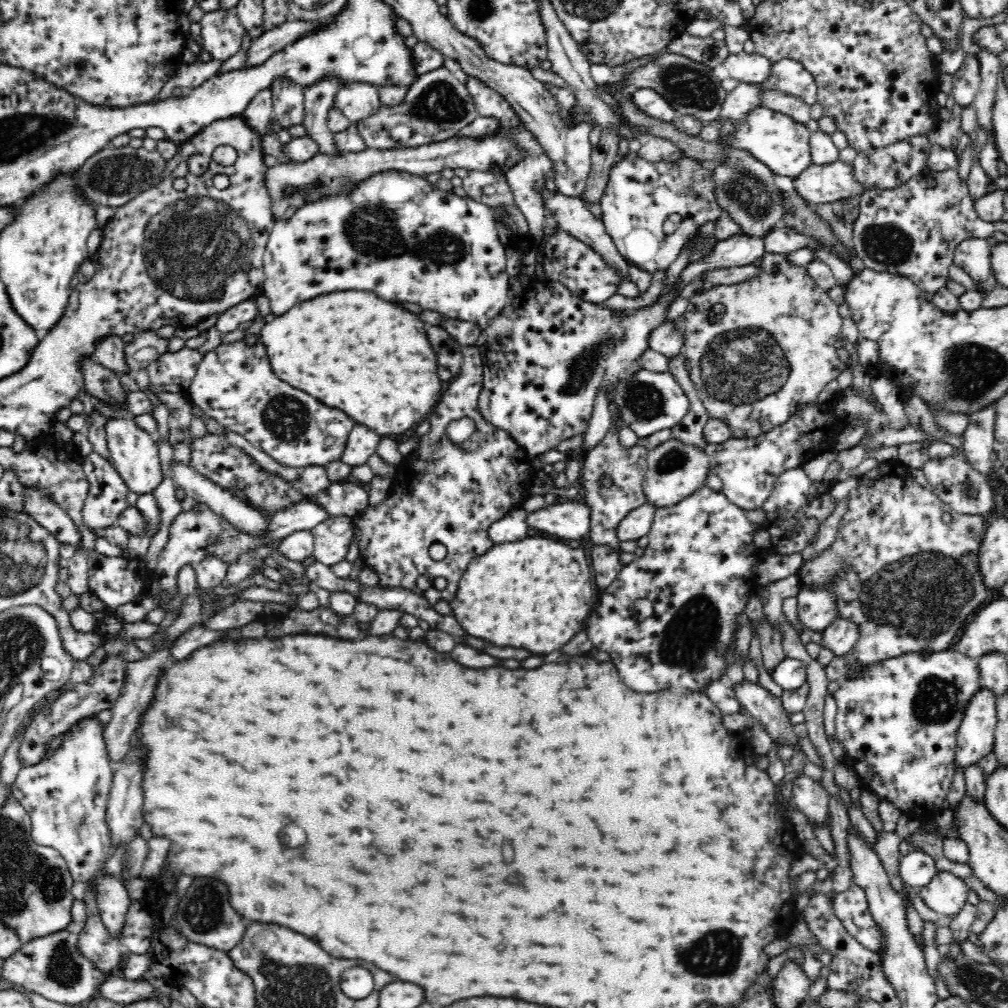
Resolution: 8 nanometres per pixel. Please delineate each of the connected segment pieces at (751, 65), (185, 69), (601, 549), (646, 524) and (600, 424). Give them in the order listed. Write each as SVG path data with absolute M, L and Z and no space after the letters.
M742 52L738 55L731 55L723 63L729 76L738 82L760 84L772 74L773 61L760 54L746 54Z
M210 60L209 62L199 61L180 66L176 70L176 74L165 82L165 86L162 86L162 90L156 94L156 98L152 101L164 99L176 87L181 87L183 95L188 95L193 88L204 84L206 80L221 72L220 68L222 68L222 63L218 60Z
M594 545L591 550L591 565L594 570L594 581L599 595L603 590L616 580L618 573L622 570L620 551L608 545Z
M646 502L643 506L632 510L618 524L616 528L616 537L618 541L638 541L640 538L647 536L653 524L656 507Z
M600 390L598 396L596 396L592 418L583 434L584 440L580 448L581 457L584 457L587 451L592 450L596 444L600 444L600 440L610 431L612 414L610 414L610 404L607 395L604 390Z

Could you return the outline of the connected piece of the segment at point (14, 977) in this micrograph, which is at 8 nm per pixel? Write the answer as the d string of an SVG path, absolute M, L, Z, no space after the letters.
M75 899L70 924L64 930L24 943L21 950L3 963L2 980L60 1004L77 1006L94 998L106 981L106 975L94 967L94 963L84 957L78 948L79 934L85 920L86 905L83 900Z

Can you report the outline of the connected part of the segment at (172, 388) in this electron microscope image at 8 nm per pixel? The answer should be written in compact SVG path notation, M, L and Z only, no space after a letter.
M188 347L165 352L146 368L151 386L159 393L186 393L202 357L198 349Z

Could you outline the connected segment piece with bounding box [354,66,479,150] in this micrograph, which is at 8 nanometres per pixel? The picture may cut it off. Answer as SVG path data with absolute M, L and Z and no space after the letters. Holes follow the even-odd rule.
M442 66L417 77L400 104L381 105L374 116L368 116L354 126L364 139L367 148L399 149L419 147L454 137L476 118L479 118L478 111L467 86ZM402 125L410 130L410 138L398 136L398 132L404 128Z

